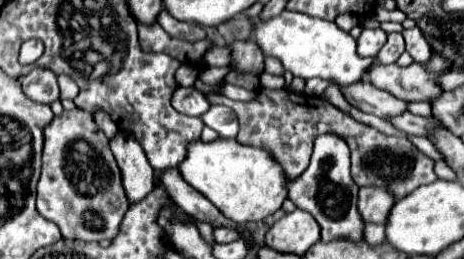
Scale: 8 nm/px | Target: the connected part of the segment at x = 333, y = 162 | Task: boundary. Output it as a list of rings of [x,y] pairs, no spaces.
[[[322,133],[314,141],[314,153],[308,169],[302,177],[288,183],[288,197],[296,203],[298,209],[308,211],[322,229],[322,241],[348,239],[364,241],[364,221],[356,209],[358,187],[350,177],[350,149],[338,133]]]

